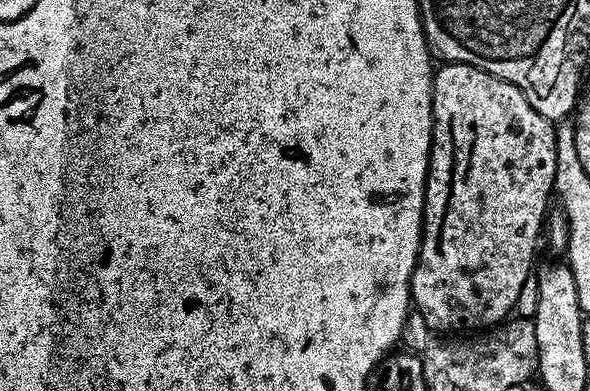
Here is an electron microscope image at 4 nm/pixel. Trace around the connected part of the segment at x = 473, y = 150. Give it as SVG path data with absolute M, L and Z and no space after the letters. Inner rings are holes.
M450 62L442 65L444 68L436 67L433 72L433 90L431 91L431 113L433 114L433 130L431 131L431 161L427 163L427 189L423 195L423 237L419 243L419 257L415 263L415 269L411 275L411 302L414 311L419 311L419 316L432 328L435 334L471 334L476 330L490 330L495 325L502 324L515 311L515 303L519 300L519 295L523 292L523 287L527 284L527 279L532 279L533 268L531 272L531 263L535 260L535 247L541 244L541 233L545 228L545 221L549 215L549 207L547 203L552 203L553 189L555 186L555 171L557 170L557 142L555 141L556 125L552 121L547 120L541 114L537 114L537 110L533 110L533 106L529 106L529 102L525 98L525 94L517 86L513 86L509 82L505 82L501 78L497 78L493 74L489 74L485 70L481 70L477 66L469 66L468 64L453 64Z

